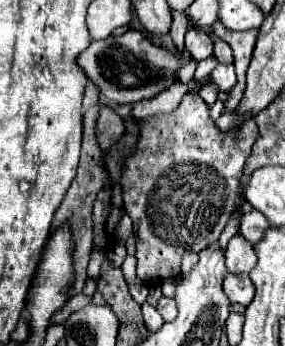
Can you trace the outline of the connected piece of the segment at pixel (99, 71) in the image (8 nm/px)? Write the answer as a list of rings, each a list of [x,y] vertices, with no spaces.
[[[129,29],[123,35],[109,37],[105,43],[95,41],[87,51],[79,55],[79,65],[83,67],[87,77],[99,85],[105,99],[115,101],[117,105],[153,99],[155,95],[159,95],[159,91],[165,91],[179,81],[179,69],[189,61],[193,61],[193,55],[187,49],[179,51],[177,47],[173,47],[169,51],[163,45],[147,39],[137,29]]]

